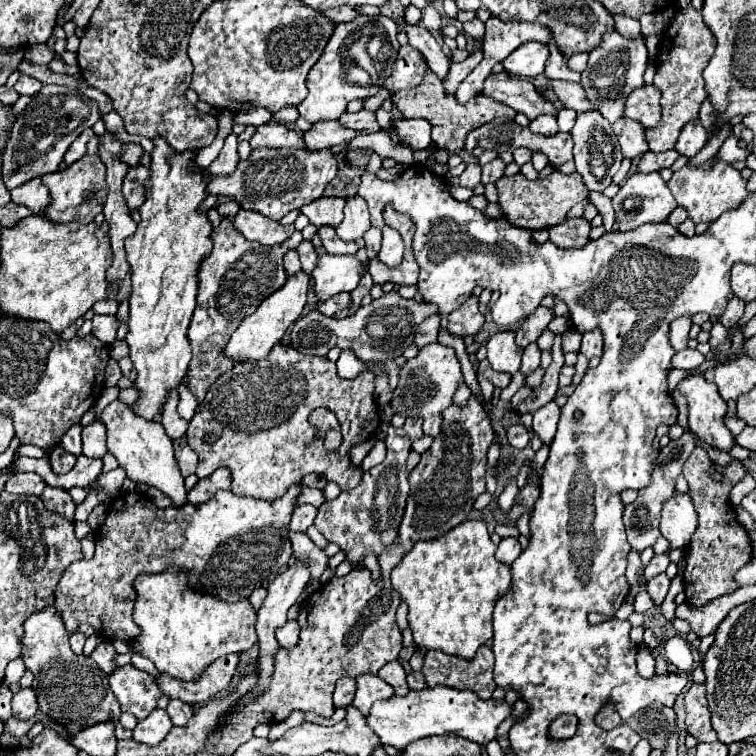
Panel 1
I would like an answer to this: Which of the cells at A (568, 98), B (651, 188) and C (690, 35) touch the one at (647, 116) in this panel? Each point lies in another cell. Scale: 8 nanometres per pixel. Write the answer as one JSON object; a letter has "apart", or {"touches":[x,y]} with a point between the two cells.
{"A":"apart","B":"apart","C":{"touches":[661,106]}}

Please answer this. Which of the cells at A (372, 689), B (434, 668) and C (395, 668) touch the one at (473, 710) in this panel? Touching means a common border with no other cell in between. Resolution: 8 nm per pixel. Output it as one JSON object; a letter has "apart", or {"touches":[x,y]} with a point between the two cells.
{"A":{"touches":[378,700]},"B":{"touches":[461,689]},"C":{"touches":[402,695]}}

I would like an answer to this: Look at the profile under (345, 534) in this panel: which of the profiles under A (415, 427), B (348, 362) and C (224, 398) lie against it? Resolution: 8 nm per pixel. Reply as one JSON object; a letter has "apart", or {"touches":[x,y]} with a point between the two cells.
{"A":{"touches":[406,434]},"B":"apart","C":{"touches":[356,486]}}

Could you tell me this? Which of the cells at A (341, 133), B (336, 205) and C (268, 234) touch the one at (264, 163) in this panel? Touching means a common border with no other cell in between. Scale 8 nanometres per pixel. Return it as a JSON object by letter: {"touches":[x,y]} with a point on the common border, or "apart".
{"A":{"touches":[317,149]},"B":{"touches":[311,201]},"C":{"touches":[261,213]}}

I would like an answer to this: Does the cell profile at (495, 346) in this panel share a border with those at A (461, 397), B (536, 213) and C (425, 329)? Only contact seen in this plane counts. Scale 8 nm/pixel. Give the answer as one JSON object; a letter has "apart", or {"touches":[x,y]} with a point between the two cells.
{"A":"apart","B":"apart","C":"apart"}

